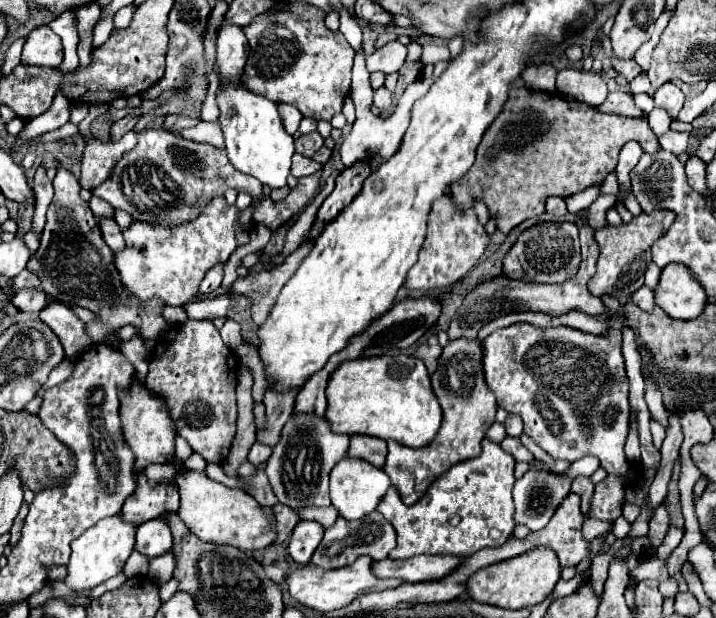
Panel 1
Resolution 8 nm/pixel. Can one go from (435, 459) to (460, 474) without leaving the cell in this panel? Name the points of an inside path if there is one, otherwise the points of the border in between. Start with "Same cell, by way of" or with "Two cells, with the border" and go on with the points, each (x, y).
Two cells, with the border (421, 497), (441, 475), (444, 475), (444, 472), (452, 469), (454, 464), (459, 464), (464, 460), (479, 456), (482, 453), (482, 441)

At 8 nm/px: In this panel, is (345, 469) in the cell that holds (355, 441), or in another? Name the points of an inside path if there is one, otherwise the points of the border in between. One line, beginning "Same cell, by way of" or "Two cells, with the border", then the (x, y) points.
Two cells, with the border (347, 455), (349, 457), (352, 457), (353, 459), (365, 460), (365, 463), (370, 463), (373, 467), (383, 469)

